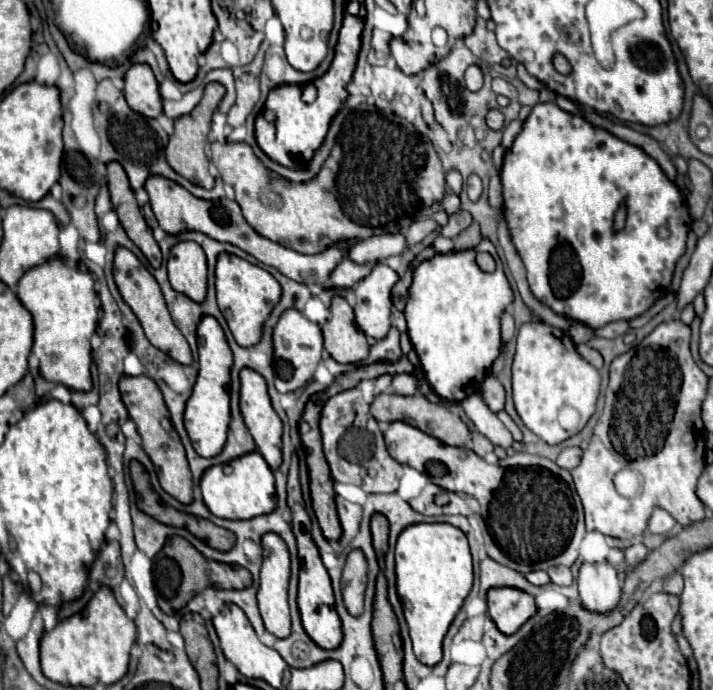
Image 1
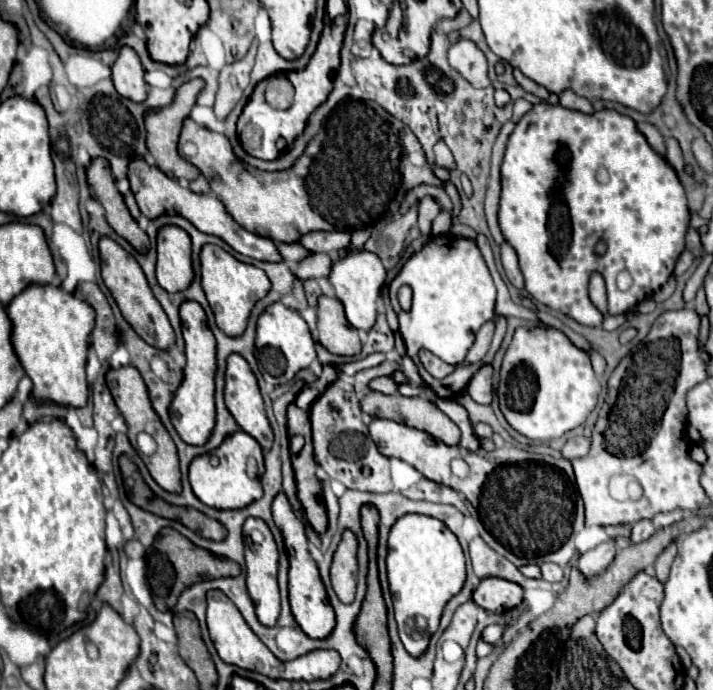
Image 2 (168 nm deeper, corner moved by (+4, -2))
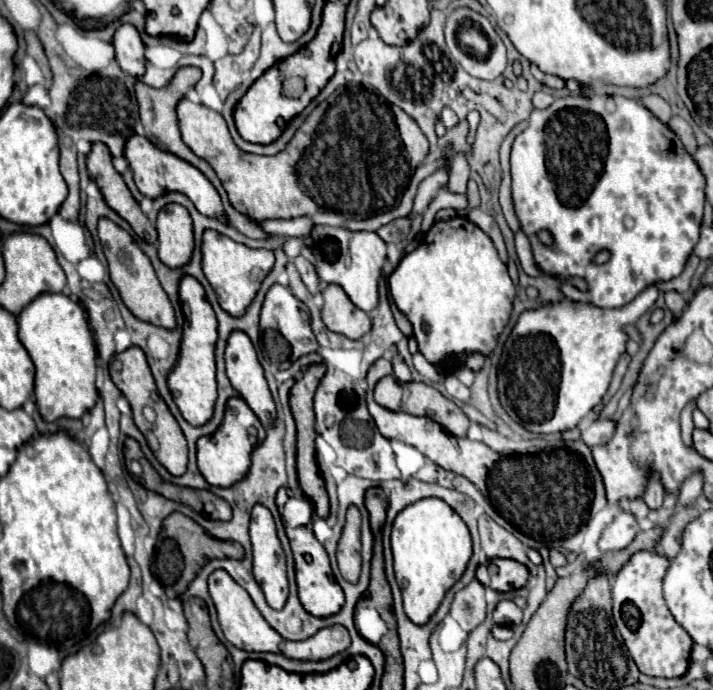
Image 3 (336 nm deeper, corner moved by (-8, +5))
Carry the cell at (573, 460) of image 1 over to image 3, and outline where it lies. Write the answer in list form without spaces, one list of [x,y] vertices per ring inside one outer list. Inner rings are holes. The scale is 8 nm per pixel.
[[[594,420],[588,428],[582,430],[580,440],[586,446],[598,446],[598,444],[606,444],[612,438],[612,432],[614,432],[612,420]]]

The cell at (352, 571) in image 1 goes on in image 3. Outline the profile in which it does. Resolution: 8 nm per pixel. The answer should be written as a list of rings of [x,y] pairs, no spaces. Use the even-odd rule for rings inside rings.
[[[348,508],[346,514],[346,526],[342,530],[342,538],[338,542],[338,566],[344,576],[344,580],[356,584],[360,580],[360,566],[362,566],[362,556],[360,556],[360,512],[358,508]]]

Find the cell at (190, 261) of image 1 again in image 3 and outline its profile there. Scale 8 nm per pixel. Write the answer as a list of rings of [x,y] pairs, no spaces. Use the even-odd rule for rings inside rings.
[[[168,204],[158,220],[158,256],[168,268],[182,268],[194,252],[194,228],[188,210],[180,204]]]

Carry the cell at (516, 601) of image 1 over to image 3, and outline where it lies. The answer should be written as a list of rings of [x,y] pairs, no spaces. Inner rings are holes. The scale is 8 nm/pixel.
[[[490,560],[476,570],[476,578],[482,586],[490,586],[496,592],[520,590],[528,580],[528,568],[514,560]]]

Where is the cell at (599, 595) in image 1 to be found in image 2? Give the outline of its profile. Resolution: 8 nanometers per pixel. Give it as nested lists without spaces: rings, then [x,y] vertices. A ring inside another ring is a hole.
[[[608,539],[604,543],[600,543],[598,547],[594,547],[592,551],[582,553],[578,559],[578,569],[586,577],[594,577],[612,563],[614,555],[616,555],[616,543],[614,543],[614,539]]]

